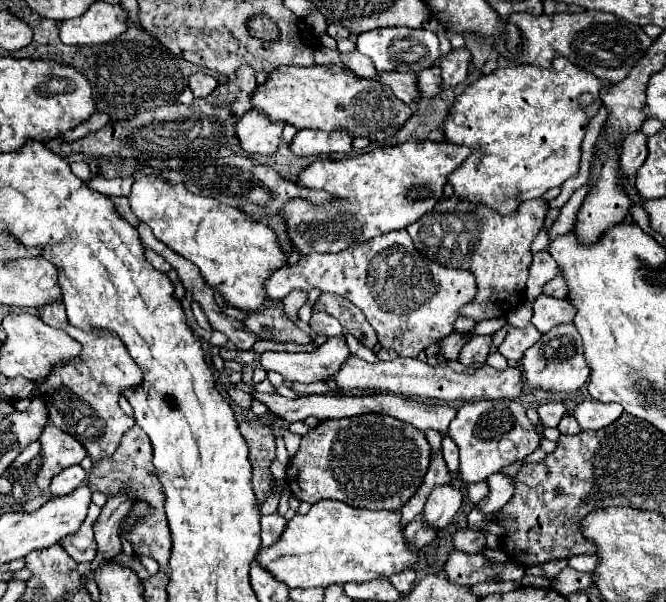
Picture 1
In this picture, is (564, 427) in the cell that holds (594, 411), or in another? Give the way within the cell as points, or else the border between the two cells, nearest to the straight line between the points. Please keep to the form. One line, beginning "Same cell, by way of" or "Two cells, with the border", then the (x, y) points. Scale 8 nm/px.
Two cells, with the border (570, 411), (572, 415), (577, 419), (577, 422), (579, 423), (579, 426), (582, 429)

